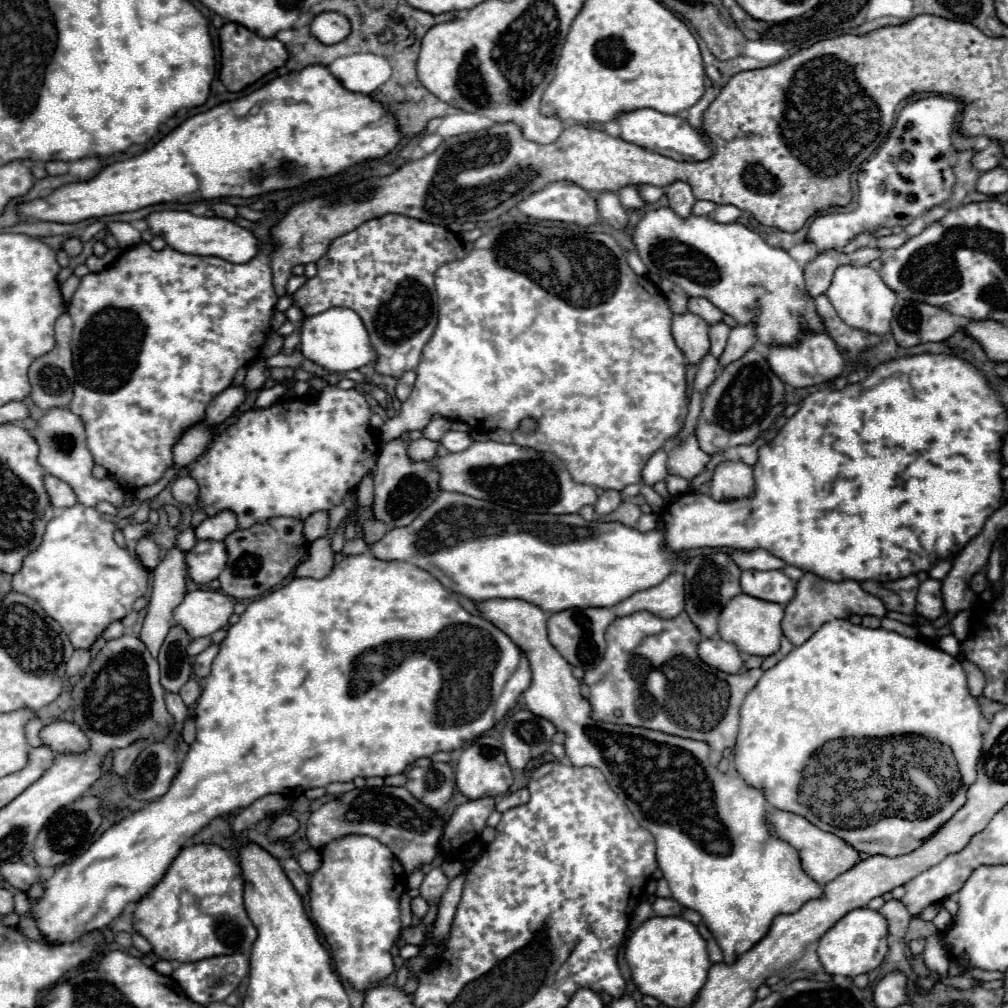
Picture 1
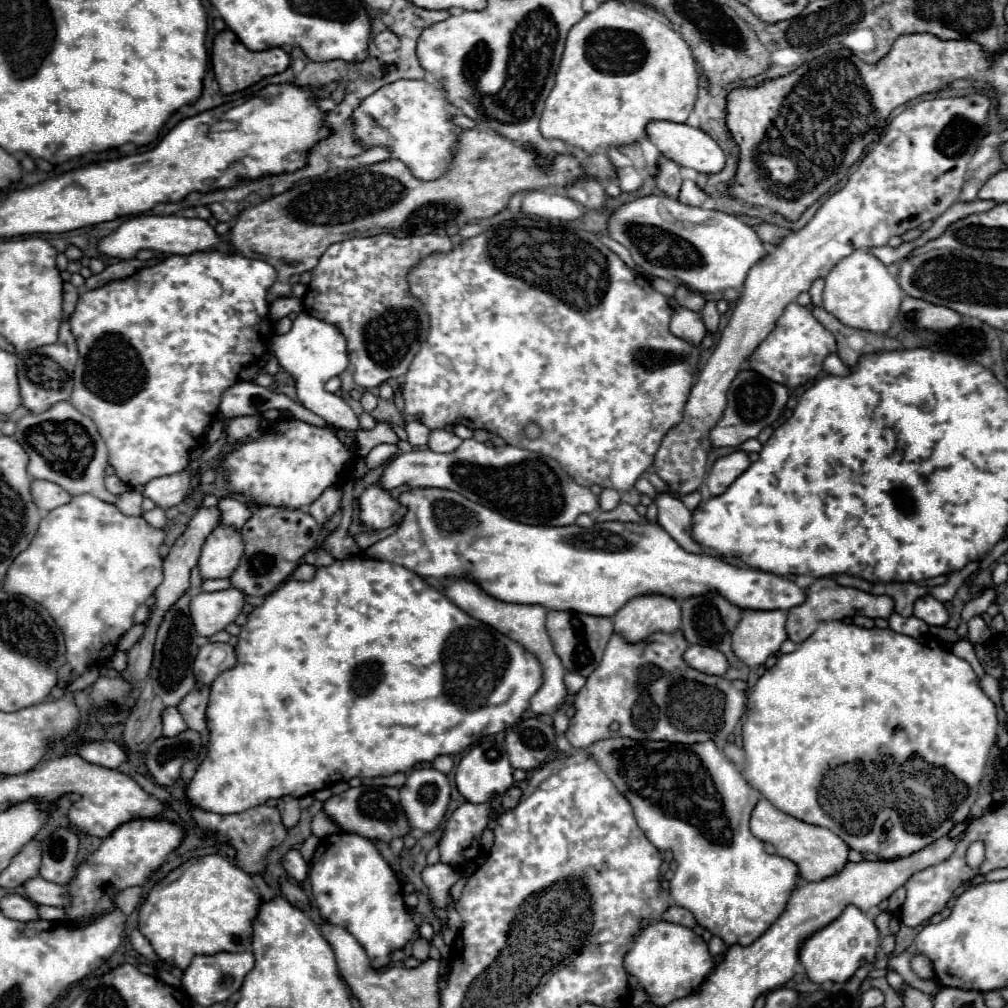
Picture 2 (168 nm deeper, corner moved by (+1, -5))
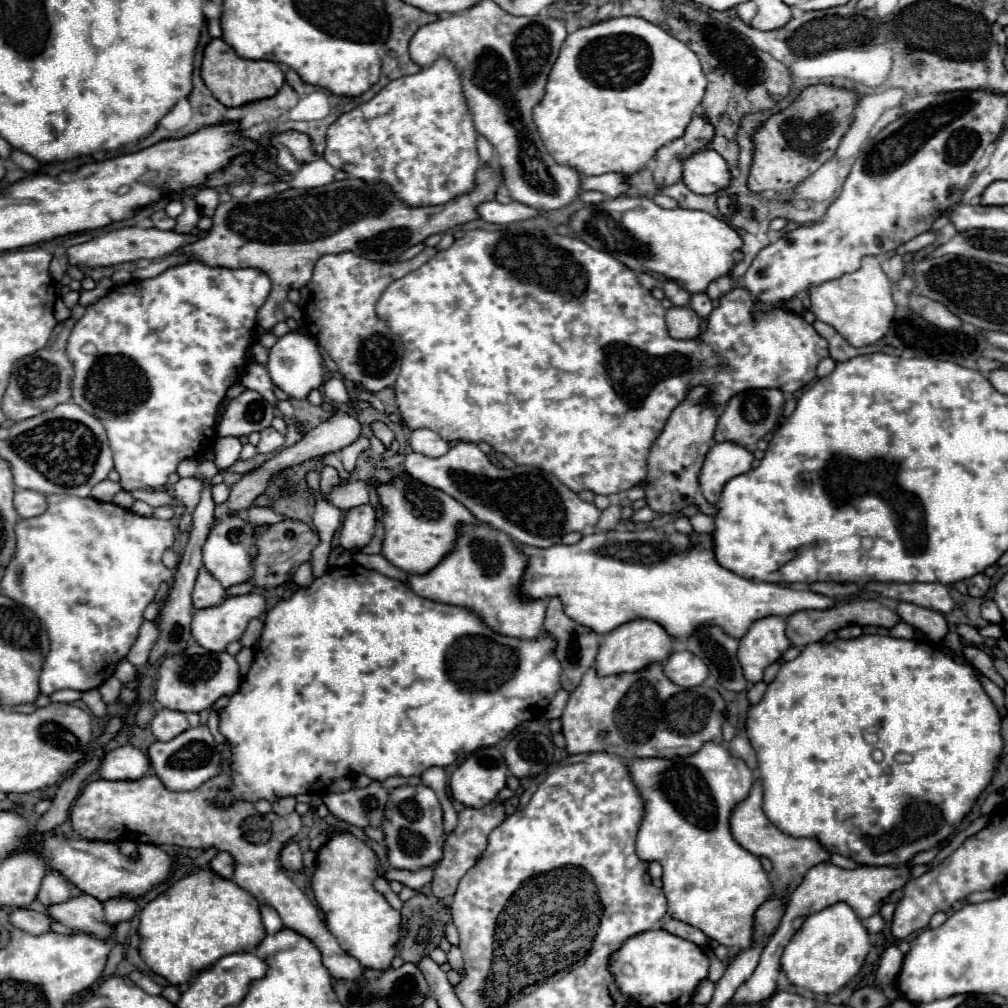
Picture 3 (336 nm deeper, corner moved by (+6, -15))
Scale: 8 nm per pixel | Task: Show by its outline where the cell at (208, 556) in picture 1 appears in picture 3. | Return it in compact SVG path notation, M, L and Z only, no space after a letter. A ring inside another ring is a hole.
M224 517L222 521L218 521L212 527L212 531L202 547L202 561L204 561L204 567L208 569L208 573L212 577L216 577L222 587L230 587L230 585L244 583L246 579L250 579L252 559L256 555L256 533L262 529L266 529L266 525L250 527L240 517Z

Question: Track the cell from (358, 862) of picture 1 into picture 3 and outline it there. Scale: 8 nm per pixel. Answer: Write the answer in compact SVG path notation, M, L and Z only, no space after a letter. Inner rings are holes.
M340 833L328 839L316 855L312 891L324 913L326 927L338 939L340 947L354 955L366 969L390 969L400 939L402 915L390 907L380 891L374 889L378 873L376 853L352 833Z

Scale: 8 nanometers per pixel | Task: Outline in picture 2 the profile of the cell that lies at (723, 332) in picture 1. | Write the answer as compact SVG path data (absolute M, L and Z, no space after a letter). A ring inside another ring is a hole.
M707 301L705 307L703 307L703 311L701 311L701 315L703 315L705 327L707 327L711 333L715 333L715 331L717 331L717 325L719 325L719 311L717 311L715 303L713 303L713 301Z

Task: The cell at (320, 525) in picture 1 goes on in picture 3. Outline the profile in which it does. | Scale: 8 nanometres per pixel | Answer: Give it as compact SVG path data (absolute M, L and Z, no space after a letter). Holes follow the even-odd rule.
M324 467L320 473L320 493L326 499L326 495L330 495L330 491L334 491L334 487L338 487L342 481L338 477L338 471L334 467Z

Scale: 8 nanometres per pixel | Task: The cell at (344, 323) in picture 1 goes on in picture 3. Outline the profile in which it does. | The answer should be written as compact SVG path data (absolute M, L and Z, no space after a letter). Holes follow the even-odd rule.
M290 331L278 339L278 343L270 349L266 369L276 387L280 387L290 399L300 399L300 401L308 399L310 391L320 389L326 379L326 365L318 349L318 343L314 337L302 331Z

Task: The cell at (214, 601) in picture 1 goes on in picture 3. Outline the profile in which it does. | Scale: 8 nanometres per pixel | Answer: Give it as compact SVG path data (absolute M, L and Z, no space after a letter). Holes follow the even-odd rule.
M258 593L228 597L220 605L198 609L194 613L194 619L192 619L192 637L206 651L224 651L228 643L240 639L240 635L244 633L248 621L254 619L254 617L260 617L264 611L266 611L266 603L264 603L264 597L258 595Z

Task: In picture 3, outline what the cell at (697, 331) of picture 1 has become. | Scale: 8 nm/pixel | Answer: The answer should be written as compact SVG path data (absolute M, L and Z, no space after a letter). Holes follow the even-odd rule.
M688 307L668 309L666 323L670 337L674 339L698 339L700 335L700 317Z

